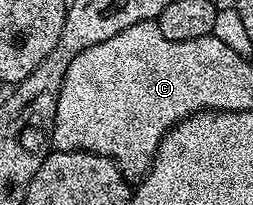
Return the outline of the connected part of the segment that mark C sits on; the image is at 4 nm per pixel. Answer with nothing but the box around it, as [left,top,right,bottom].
[51,20,227,182]

